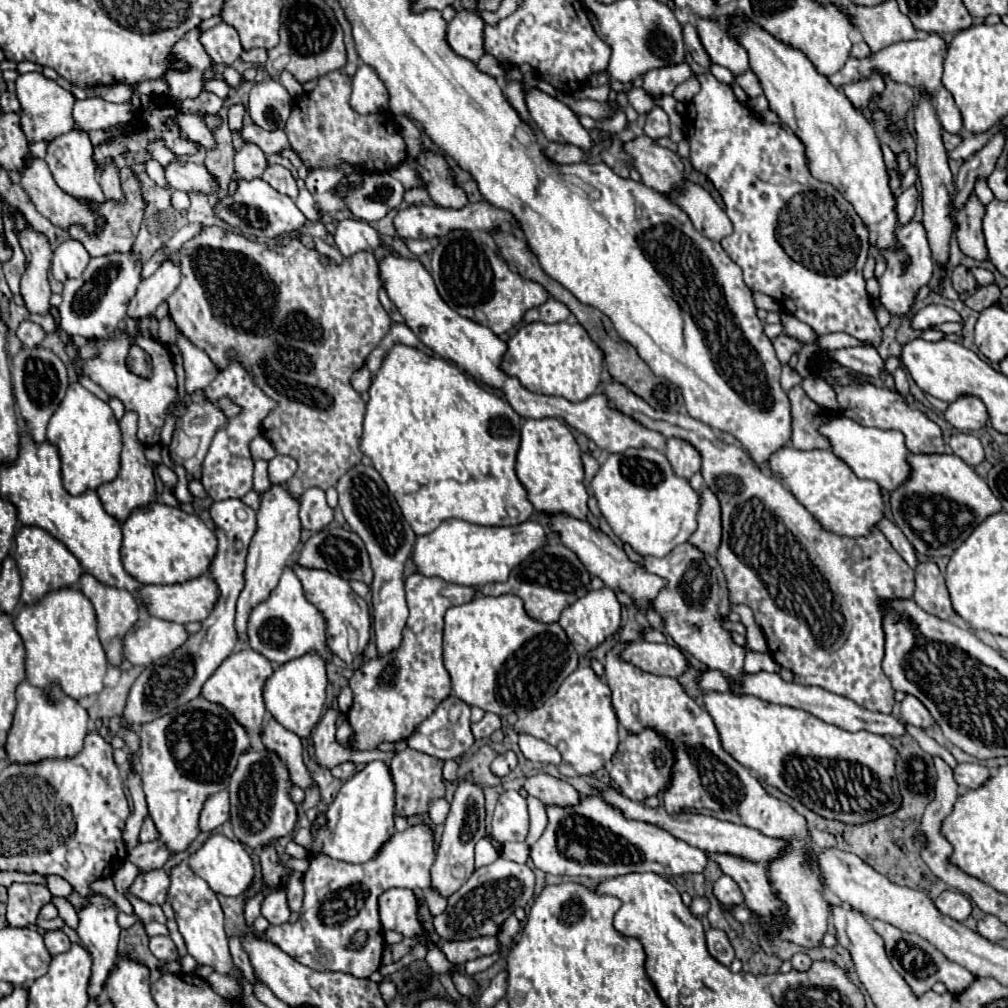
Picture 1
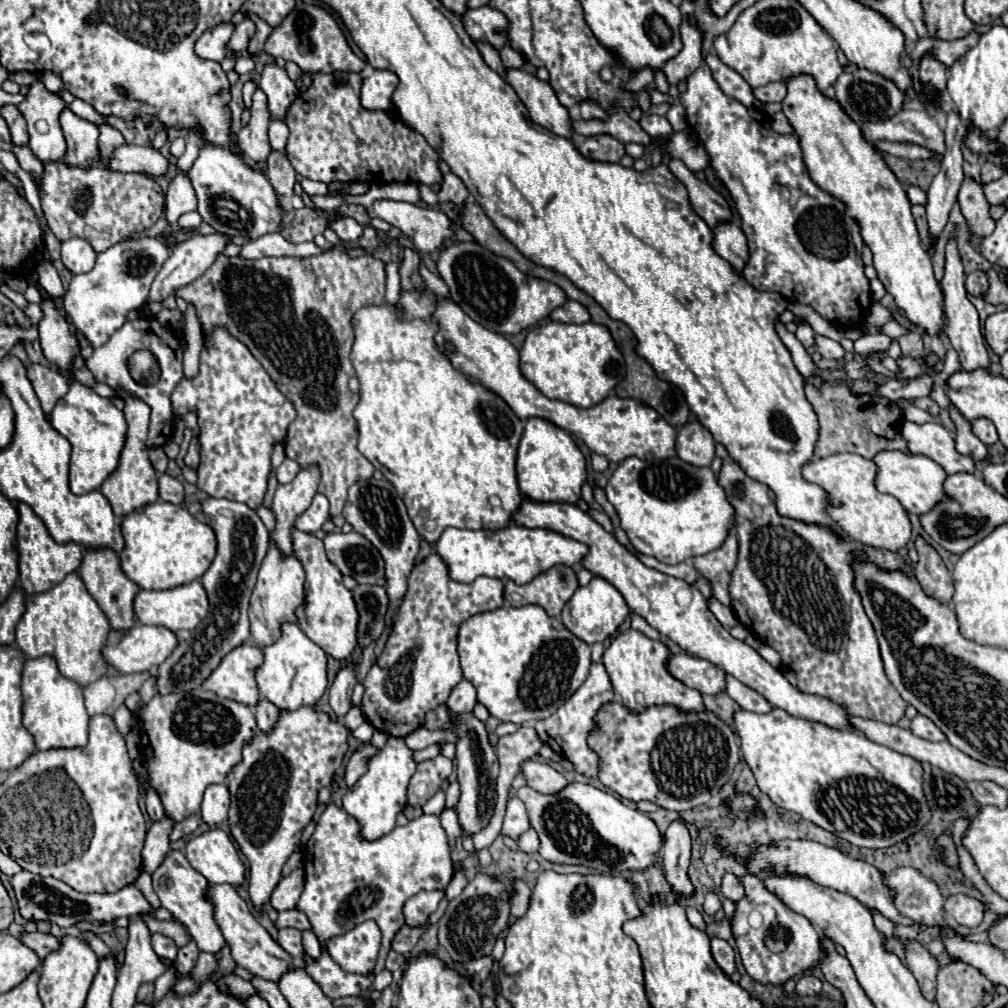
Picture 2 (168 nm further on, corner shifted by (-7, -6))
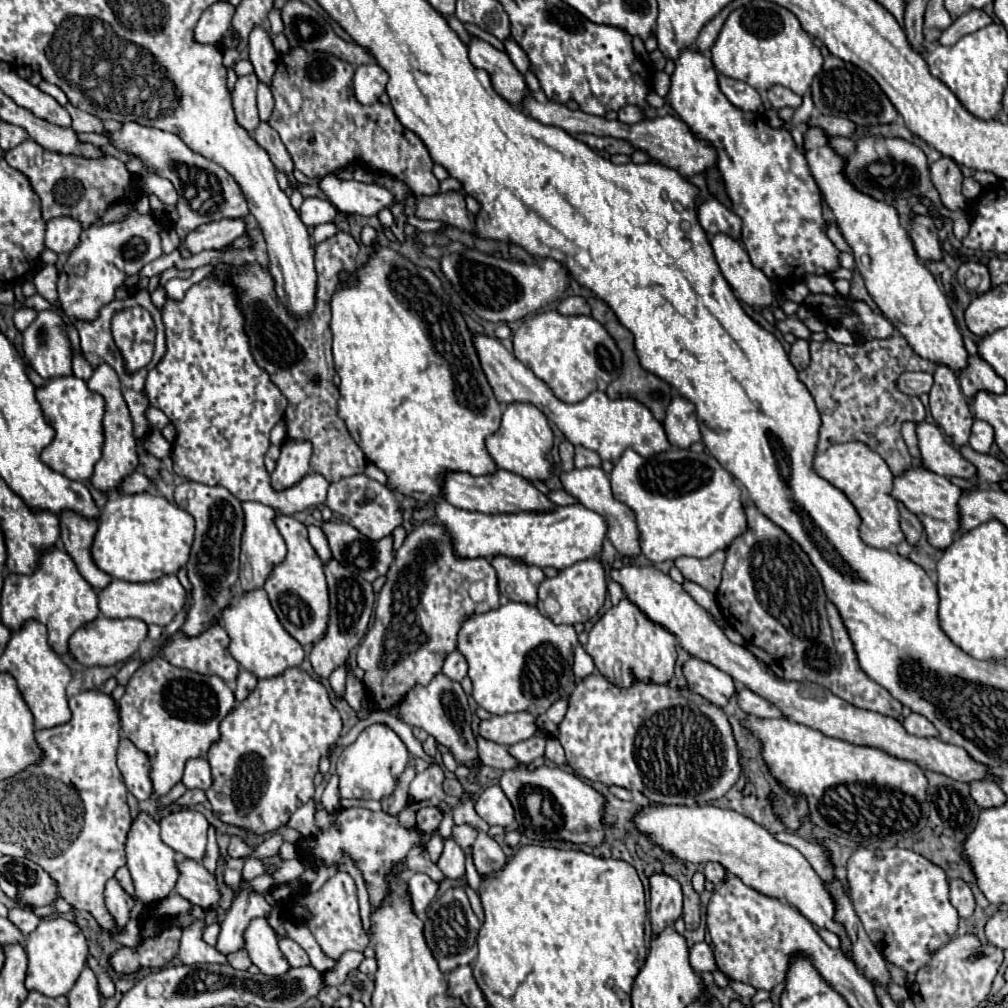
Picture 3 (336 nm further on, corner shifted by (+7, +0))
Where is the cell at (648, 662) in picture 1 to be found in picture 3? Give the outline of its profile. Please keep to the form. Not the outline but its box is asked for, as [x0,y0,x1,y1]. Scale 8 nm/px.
[684,657,734,707]

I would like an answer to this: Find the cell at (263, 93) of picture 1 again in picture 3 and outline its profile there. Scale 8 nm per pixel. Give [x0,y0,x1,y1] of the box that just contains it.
[250,25,278,85]

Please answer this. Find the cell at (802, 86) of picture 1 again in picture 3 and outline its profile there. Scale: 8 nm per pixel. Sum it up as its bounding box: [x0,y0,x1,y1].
[804,129,968,373]

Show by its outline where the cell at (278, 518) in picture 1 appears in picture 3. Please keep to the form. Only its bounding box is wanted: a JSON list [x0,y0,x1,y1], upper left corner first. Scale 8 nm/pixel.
[272,437,312,489]

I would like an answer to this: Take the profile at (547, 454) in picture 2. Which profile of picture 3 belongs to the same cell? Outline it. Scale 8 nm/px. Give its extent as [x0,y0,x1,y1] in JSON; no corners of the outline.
[486,403,554,481]

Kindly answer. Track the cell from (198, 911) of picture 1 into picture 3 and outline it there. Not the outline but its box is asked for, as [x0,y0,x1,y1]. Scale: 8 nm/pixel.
[126,811,178,903]

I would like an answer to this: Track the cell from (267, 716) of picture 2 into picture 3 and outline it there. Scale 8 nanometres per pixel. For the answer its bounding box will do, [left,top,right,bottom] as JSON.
[234,669,256,701]

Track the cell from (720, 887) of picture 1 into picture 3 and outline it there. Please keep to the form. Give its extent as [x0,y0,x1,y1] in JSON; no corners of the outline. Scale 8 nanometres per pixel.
[704,863,726,885]

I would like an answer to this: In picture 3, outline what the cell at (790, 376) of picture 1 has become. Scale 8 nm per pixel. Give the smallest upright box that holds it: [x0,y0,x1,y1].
[898,373,934,395]

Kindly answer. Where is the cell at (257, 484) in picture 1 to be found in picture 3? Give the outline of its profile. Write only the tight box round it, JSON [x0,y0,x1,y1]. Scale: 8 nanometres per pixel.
[238,501,286,591]

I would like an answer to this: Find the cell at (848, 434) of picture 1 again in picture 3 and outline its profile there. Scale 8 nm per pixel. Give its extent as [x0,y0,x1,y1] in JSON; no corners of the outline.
[892,467,964,549]

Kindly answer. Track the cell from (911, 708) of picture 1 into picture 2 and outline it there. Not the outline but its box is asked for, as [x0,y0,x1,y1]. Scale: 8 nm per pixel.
[910,713,946,741]

